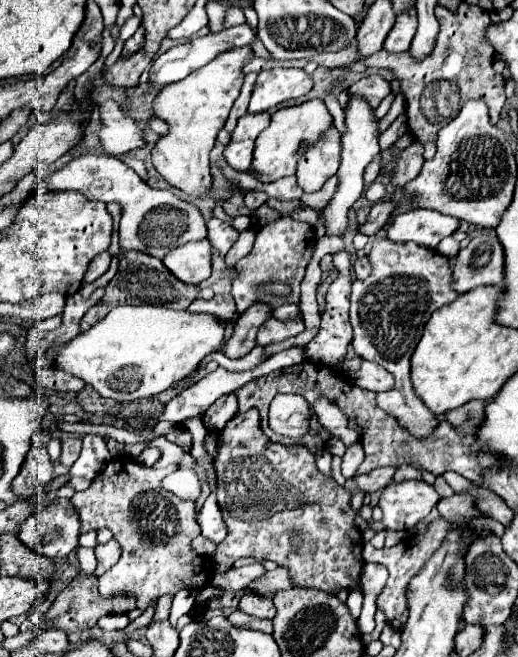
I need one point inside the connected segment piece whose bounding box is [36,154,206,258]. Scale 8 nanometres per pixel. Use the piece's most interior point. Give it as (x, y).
(155, 221)

